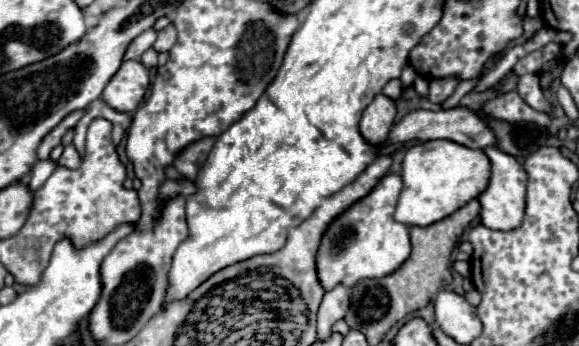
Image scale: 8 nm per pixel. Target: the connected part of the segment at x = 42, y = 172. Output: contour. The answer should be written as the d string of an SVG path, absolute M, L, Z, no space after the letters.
M40 160L40 162L34 166L32 174L30 174L28 188L30 188L32 192L36 192L36 190L48 180L48 176L54 172L54 168L56 168L56 162L52 162L52 160Z

